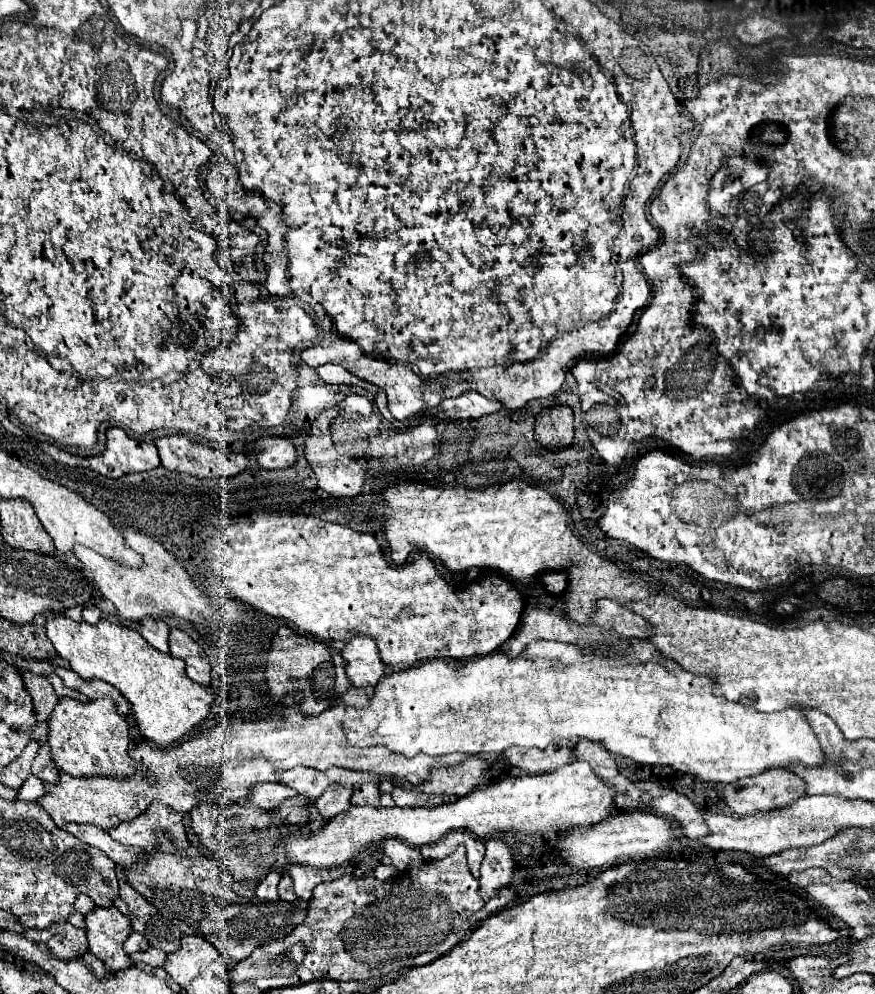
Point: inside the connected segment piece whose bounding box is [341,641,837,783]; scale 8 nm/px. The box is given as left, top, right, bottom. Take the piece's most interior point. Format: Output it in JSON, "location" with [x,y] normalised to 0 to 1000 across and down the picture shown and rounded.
{"location":[733,709]}

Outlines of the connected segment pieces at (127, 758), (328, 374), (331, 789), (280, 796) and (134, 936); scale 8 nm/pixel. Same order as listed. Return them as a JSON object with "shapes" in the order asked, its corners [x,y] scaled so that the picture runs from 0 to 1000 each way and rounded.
{"shapes":[[[[77,701],[67,703],[54,727],[54,747],[67,776],[83,782],[150,782],[163,778],[161,768],[147,760],[147,733],[127,703],[109,703],[99,707]]],[[[367,367],[362,371],[362,375],[367,377],[367,381],[371,385],[378,385],[378,387],[410,387],[413,381],[408,381],[406,377],[401,377],[397,371],[392,371],[390,367]]],[[[381,788],[374,792],[374,796],[365,804],[360,804],[360,810],[371,824],[378,824],[397,816],[397,812],[401,810],[401,800],[403,800],[403,792]]],[[[294,788],[285,798],[285,808],[294,810],[298,814],[312,816],[323,808],[325,805],[342,800],[339,796],[321,790],[321,788]]],[[[150,937],[150,941],[147,941],[145,947],[143,947],[143,959],[145,959],[145,961],[152,961],[152,959],[157,959],[157,957],[168,957],[168,955],[170,955],[168,943],[161,941],[161,939]]]]}

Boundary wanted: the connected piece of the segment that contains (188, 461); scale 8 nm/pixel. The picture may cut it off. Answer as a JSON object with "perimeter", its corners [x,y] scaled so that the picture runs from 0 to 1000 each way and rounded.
{"perimeter":[[[195,438],[195,440],[182,440],[177,442],[177,448],[182,452],[184,468],[193,474],[202,476],[216,476],[223,480],[266,480],[275,476],[285,468],[285,460],[280,456],[264,456],[264,454],[250,454],[241,452],[237,448],[227,448],[216,444],[211,438]]]}

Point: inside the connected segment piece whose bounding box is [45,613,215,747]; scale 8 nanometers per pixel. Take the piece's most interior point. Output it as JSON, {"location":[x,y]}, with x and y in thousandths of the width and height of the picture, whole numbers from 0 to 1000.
{"location":[190,707]}

